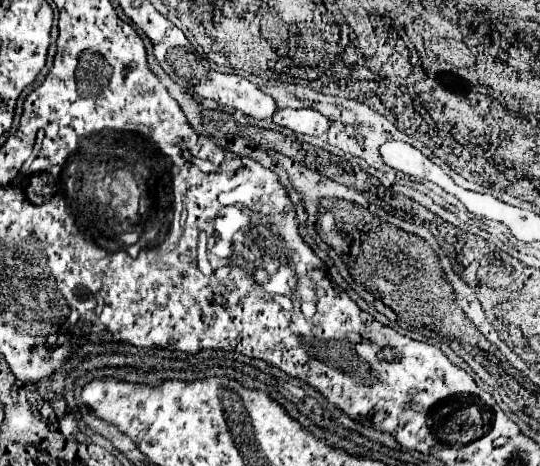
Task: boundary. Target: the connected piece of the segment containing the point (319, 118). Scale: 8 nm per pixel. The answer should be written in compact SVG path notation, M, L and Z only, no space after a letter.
M279 108L271 120L279 126L285 126L297 134L307 136L321 136L329 128L329 120L313 108L301 108L301 110Z

